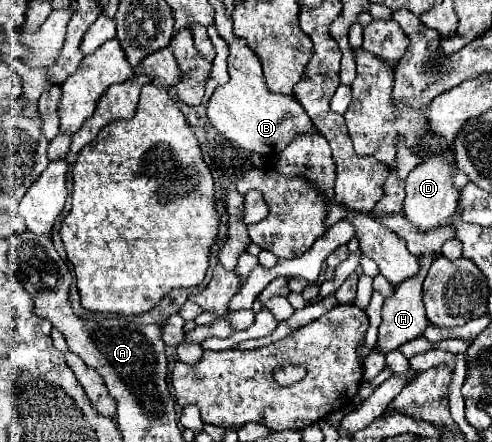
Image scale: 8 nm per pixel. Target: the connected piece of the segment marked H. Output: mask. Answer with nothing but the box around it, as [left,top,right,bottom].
[377,256,433,354]

